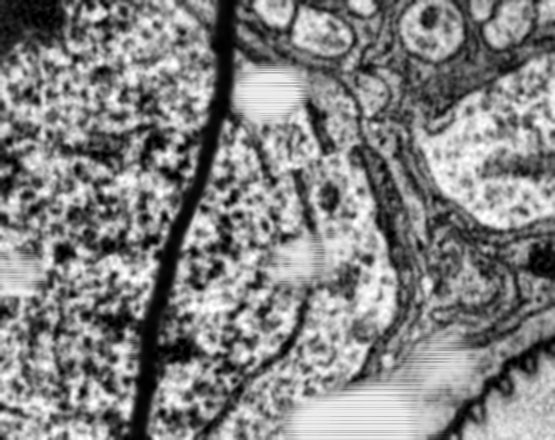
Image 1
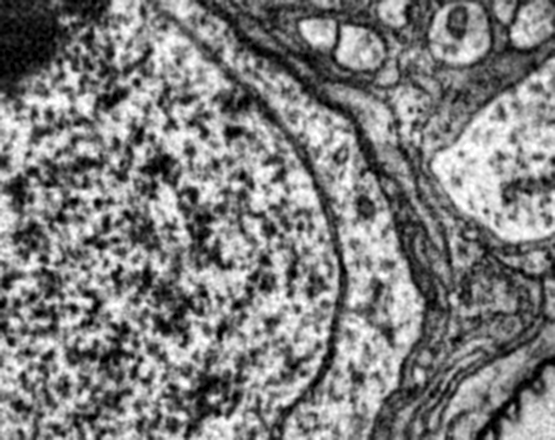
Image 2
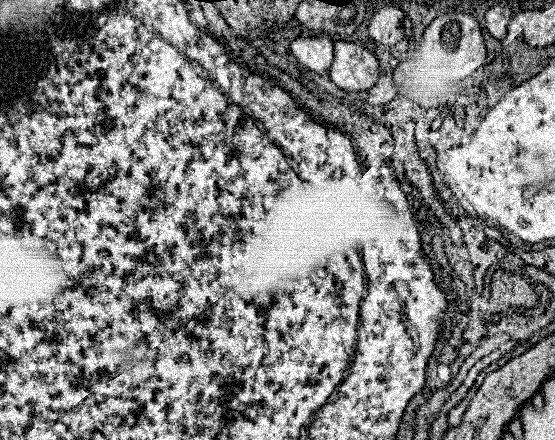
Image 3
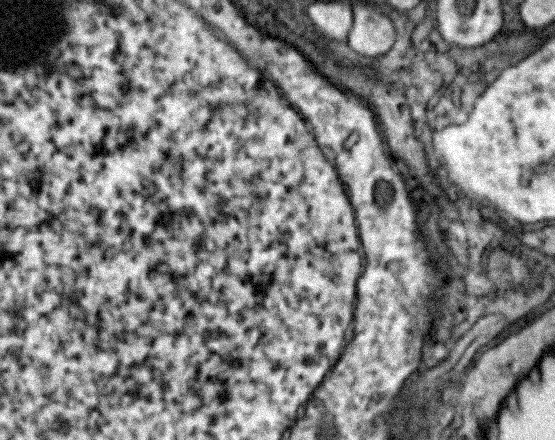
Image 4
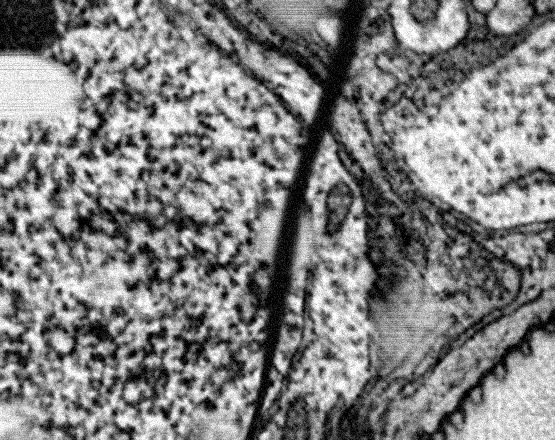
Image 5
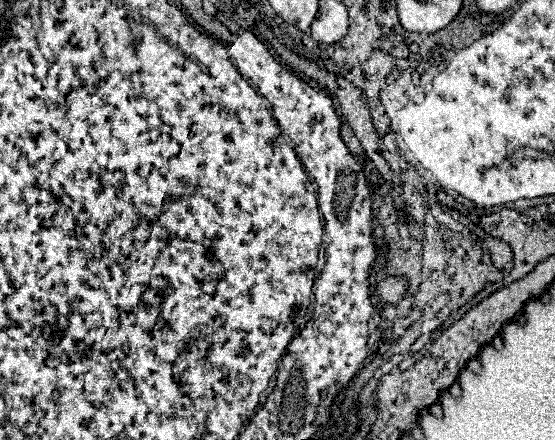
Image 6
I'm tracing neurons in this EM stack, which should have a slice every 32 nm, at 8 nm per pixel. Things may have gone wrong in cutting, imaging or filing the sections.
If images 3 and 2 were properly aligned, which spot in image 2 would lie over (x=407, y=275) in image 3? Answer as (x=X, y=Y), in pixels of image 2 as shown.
(x=384, y=276)

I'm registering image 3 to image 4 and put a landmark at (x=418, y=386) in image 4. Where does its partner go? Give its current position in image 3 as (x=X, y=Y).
(x=421, y=407)

